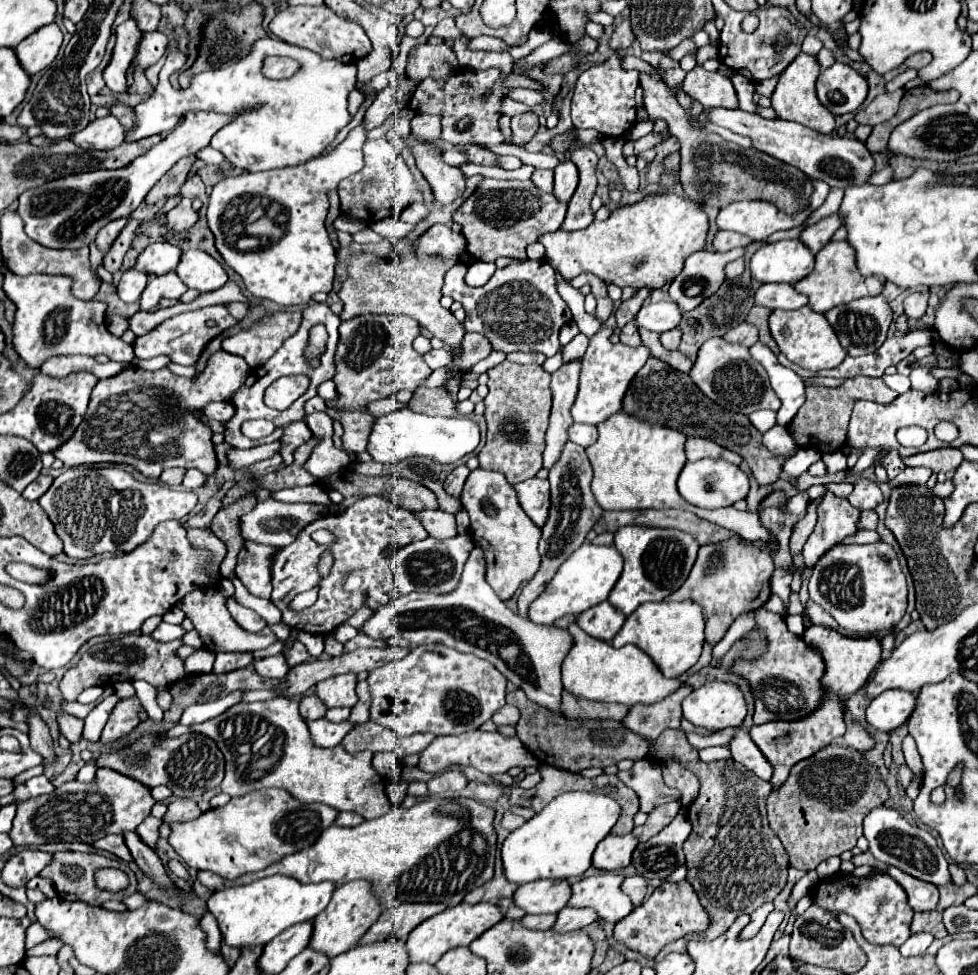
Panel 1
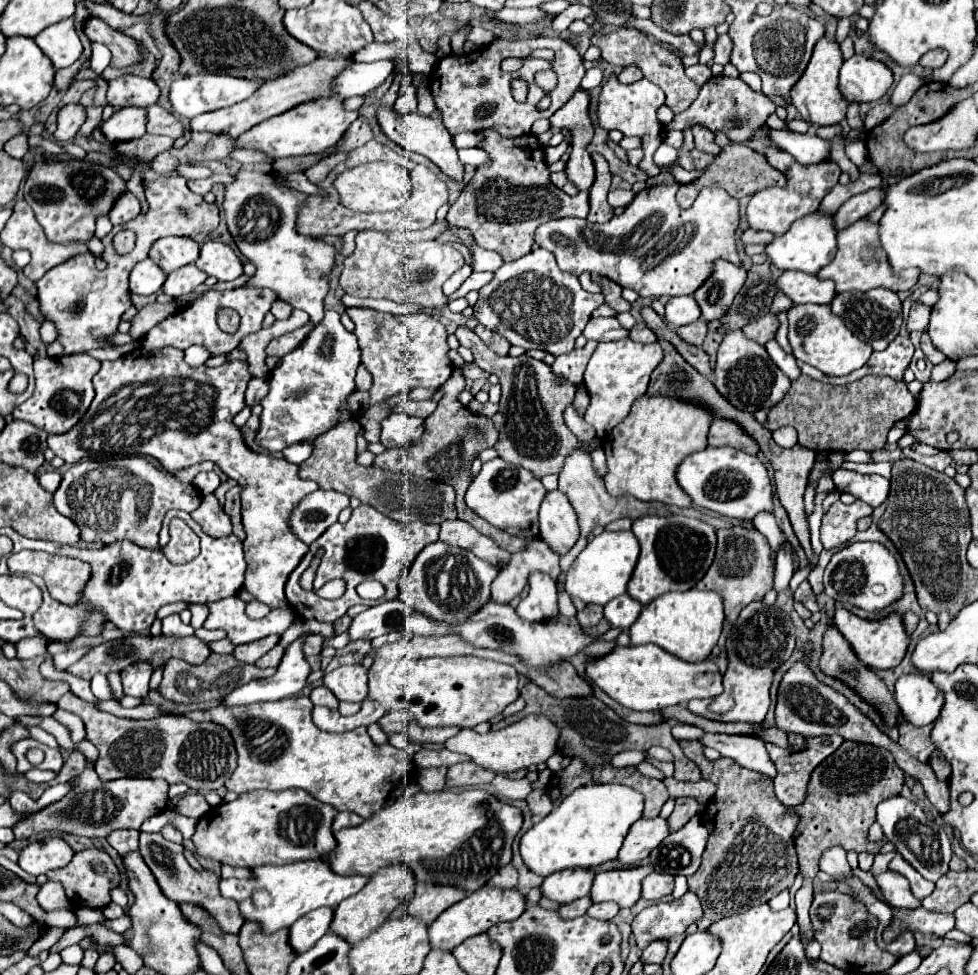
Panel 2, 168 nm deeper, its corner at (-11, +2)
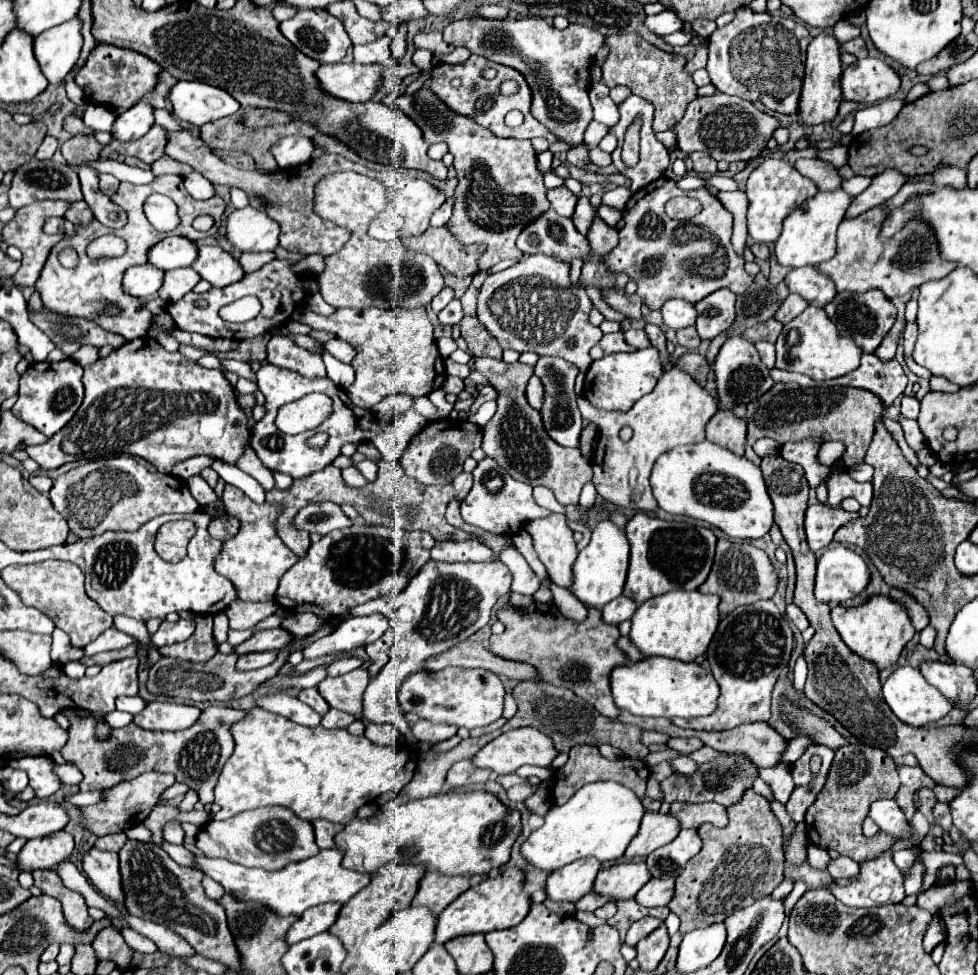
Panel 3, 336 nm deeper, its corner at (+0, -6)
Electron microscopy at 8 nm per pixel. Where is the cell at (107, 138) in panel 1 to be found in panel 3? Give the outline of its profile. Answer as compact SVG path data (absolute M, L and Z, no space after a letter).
M139 102L133 108L129 108L127 112L123 112L121 116L117 116L115 124L113 124L113 138L117 140L137 140L141 136L145 136L149 132L149 128L155 124L155 116L153 116L153 106Z

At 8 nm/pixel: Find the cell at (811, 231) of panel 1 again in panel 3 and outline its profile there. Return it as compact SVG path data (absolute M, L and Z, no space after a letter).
M887 168L885 172L877 174L873 178L871 186L865 192L861 192L859 196L853 198L845 216L855 218L855 216L879 206L879 204L885 204L889 198L893 198L901 190L901 186L907 182L907 178L909 176L897 172L895 168Z

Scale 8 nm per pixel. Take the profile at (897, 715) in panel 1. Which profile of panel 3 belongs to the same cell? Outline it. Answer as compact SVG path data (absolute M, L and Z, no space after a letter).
M913 666L895 668L895 672L883 684L883 698L901 722L905 722L909 726L917 726L917 728L927 726L929 722L935 722L935 720L947 716L953 708L953 702L947 700L947 696L943 696L937 688L927 684L927 680L921 676L921 672Z

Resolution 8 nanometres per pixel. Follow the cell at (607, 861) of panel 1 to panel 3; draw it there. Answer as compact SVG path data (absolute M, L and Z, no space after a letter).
M647 812L639 834L631 840L625 858L635 858L635 856L647 856L665 842L671 842L681 830L681 822L671 816L671 814L659 814L659 812Z

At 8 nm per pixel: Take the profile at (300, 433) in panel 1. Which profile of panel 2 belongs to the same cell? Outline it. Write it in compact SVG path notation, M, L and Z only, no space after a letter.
M136 348L114 362L102 362L100 372L94 376L96 398L92 400L90 410L66 434L48 436L48 448L68 464L76 464L80 458L110 460L116 456L142 454L156 458L168 472L176 472L204 460L214 462L228 478L234 478L240 486L244 486L242 524L246 532L244 558L248 562L244 588L260 602L272 608L282 608L288 604L284 596L284 584L296 564L300 564L300 558L308 552L308 546L292 534L288 516L306 494L318 490L320 486L300 480L300 476L296 476L296 464L288 464L288 460L274 458L270 454L254 454L242 442L242 434L232 424L232 418L246 406L246 386L250 378L248 362L242 360L230 360L218 368L192 368L184 362L184 353L179 349L162 348L158 352L146 352L144 348Z

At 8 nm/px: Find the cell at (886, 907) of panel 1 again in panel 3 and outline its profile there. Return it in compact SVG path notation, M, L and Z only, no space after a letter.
M935 916L933 922L927 928L927 934L925 934L925 952L931 954L933 948L937 944L941 944L943 940L945 940L945 924L943 924L943 920L939 916Z

